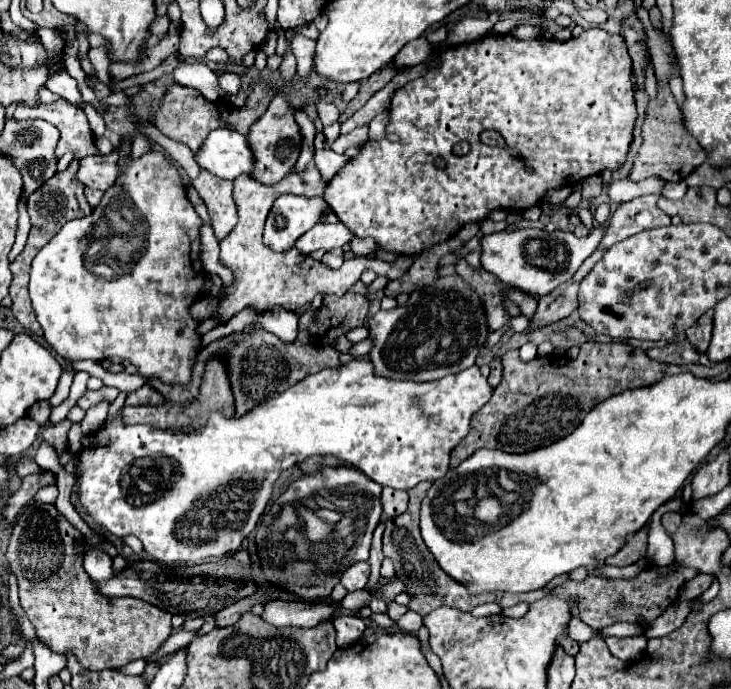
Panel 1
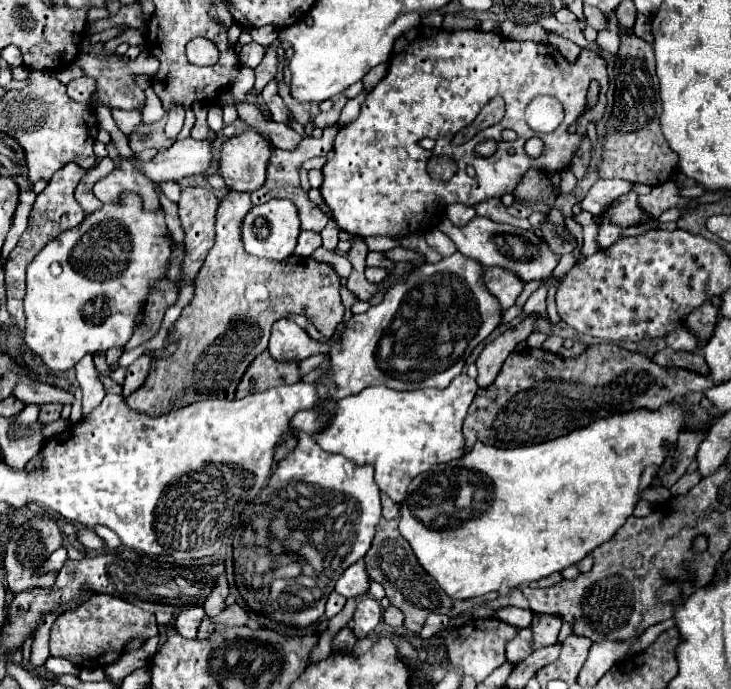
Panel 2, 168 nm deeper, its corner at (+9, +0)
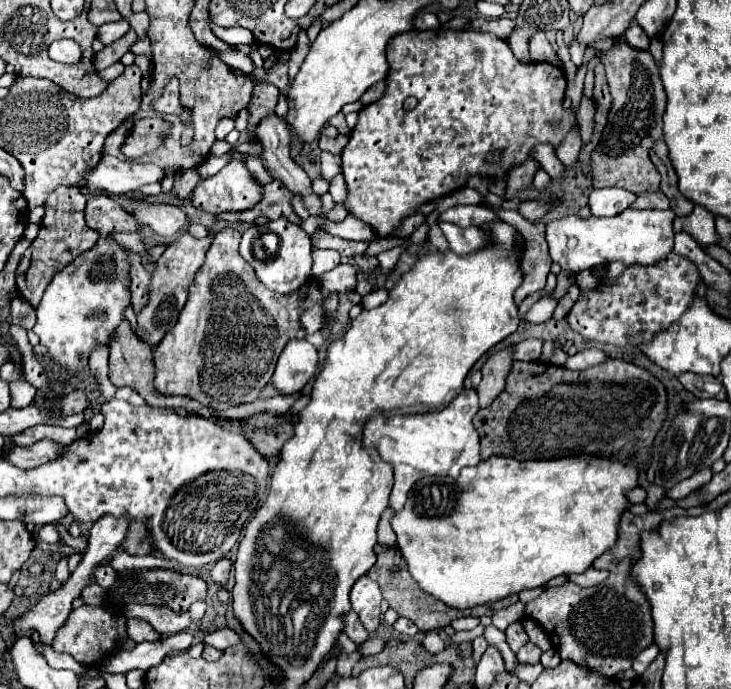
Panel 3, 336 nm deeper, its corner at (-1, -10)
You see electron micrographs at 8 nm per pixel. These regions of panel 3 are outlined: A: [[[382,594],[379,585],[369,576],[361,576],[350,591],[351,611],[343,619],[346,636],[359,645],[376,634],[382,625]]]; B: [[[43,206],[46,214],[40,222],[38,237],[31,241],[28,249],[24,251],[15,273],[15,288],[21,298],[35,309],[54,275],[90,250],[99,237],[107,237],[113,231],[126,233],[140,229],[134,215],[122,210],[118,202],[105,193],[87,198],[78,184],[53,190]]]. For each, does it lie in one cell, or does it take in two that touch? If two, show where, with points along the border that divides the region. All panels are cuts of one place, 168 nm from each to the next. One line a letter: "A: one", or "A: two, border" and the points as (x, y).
A: two, border (351, 611), (358, 616), (359, 621), (372, 634)
B: two, border (87, 198), (83, 212), (85, 223), (99, 236)

